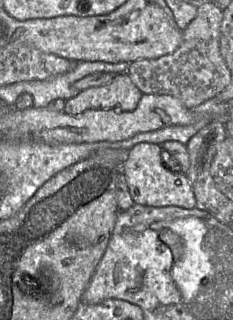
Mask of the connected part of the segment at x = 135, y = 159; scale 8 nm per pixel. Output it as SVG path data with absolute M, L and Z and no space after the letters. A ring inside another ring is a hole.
M139 143L128 151L122 172L126 176L129 192L135 204L150 207L177 206L185 209L196 207L196 198L187 176L167 170L160 145Z

